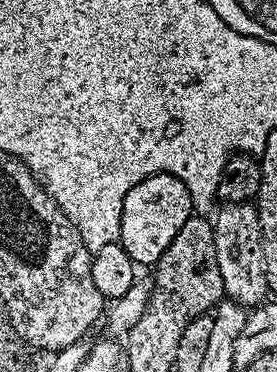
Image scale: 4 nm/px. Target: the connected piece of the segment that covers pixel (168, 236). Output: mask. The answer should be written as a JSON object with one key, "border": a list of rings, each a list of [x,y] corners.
{"border":[[[174,175],[147,177],[139,181],[139,185],[135,185],[135,189],[131,189],[131,193],[127,193],[123,201],[119,240],[121,248],[133,258],[134,264],[156,264],[171,241],[175,241],[175,233],[183,229],[183,225],[193,214],[193,202],[183,181],[179,181]]]}

